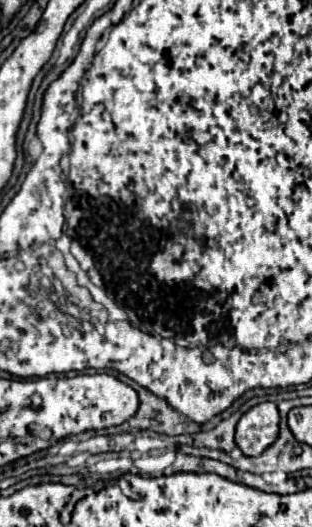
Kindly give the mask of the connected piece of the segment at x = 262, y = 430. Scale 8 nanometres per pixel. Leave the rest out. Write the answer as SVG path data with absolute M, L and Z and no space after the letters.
M259 403L253 409L247 411L247 419L239 419L237 423L237 433L235 433L235 441L239 445L239 449L243 451L243 455L255 457L261 455L271 443L275 443L275 439L279 437L279 409L275 403Z

